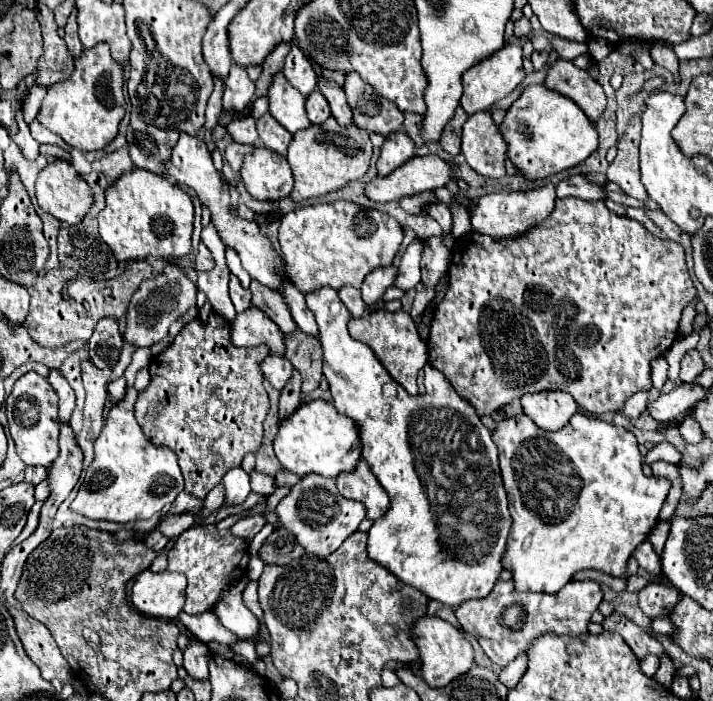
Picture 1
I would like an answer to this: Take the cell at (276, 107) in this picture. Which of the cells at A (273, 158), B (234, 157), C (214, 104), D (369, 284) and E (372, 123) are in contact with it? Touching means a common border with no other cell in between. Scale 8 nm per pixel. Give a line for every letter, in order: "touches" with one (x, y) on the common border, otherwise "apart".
A: apart
B: apart
C: apart
D: apart
E: apart

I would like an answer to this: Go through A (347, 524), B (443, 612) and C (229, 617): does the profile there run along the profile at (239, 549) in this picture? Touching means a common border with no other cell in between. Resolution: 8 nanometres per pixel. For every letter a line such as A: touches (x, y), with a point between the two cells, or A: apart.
A: apart
B: apart
C: touches (225, 589)

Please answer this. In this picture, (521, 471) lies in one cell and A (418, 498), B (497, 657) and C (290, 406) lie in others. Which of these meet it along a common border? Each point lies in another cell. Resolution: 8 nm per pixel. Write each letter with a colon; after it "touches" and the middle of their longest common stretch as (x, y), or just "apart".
A: touches (506, 497)
B: touches (539, 591)
C: apart

